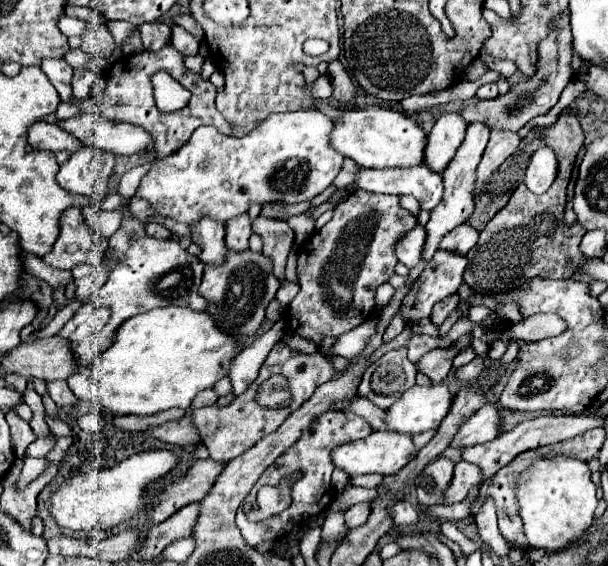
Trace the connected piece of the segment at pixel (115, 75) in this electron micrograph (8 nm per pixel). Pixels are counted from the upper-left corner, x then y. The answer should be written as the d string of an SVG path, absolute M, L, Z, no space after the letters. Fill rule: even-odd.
M165 46L161 52L139 52L139 54L131 54L127 58L119 58L113 68L109 70L107 76L107 90L95 98L89 96L87 100L77 100L73 98L73 88L71 88L71 66L65 60L43 60L41 70L47 74L47 78L51 80L51 84L55 86L55 90L59 92L63 102L81 106L81 112L97 112L109 120L121 120L121 122L129 122L129 124L137 124L141 128L145 128L147 132L151 132L153 136L153 144L155 150L161 152L161 158L169 156L171 152L177 152L193 134L195 128L209 124L219 128L223 134L231 134L231 124L227 124L223 120L223 116L217 112L215 108L215 86L205 80L201 74L191 72L185 68L183 64L183 56L173 48L173 46ZM159 70L169 70L169 74L179 80L181 84L185 84L185 88L191 92L191 100L183 110L165 114L155 106L155 98L153 98L153 84L151 84L151 76Z

